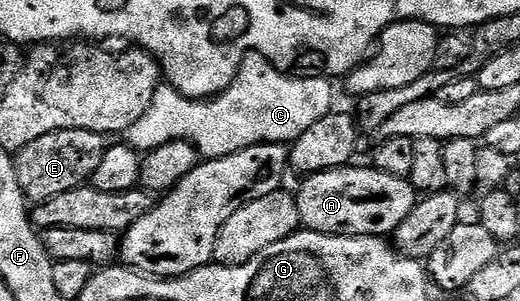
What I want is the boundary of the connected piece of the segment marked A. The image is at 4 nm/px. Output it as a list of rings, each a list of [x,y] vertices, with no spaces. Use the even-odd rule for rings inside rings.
[[[343,167],[320,171],[309,174],[303,180],[306,182],[296,189],[296,196],[298,219],[305,228],[313,229],[316,233],[333,233],[335,237],[386,237],[400,228],[404,219],[408,219],[408,215],[414,210],[416,204],[416,190],[407,178],[388,175],[373,167],[354,168]]]

